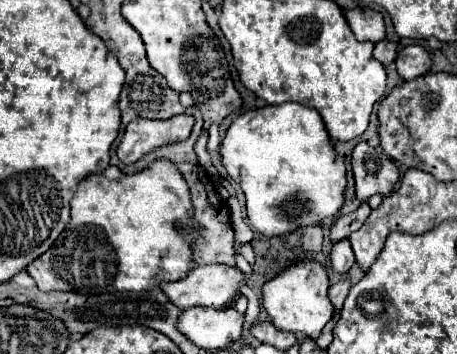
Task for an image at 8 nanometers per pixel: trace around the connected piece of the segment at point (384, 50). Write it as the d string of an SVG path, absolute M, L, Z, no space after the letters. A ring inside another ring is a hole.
M388 39L376 43L374 59L378 59L382 65L386 65L386 67L388 67L388 65L394 65L396 57L398 57L398 45L396 45L396 43L392 43L392 41L388 41Z

